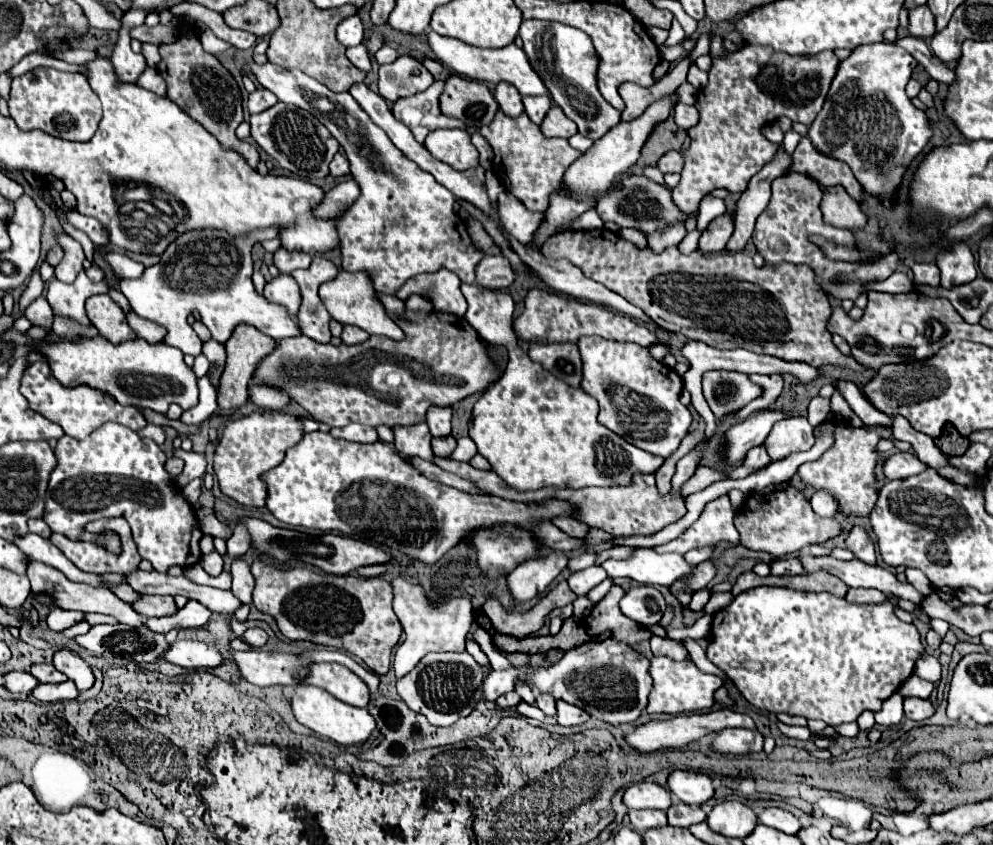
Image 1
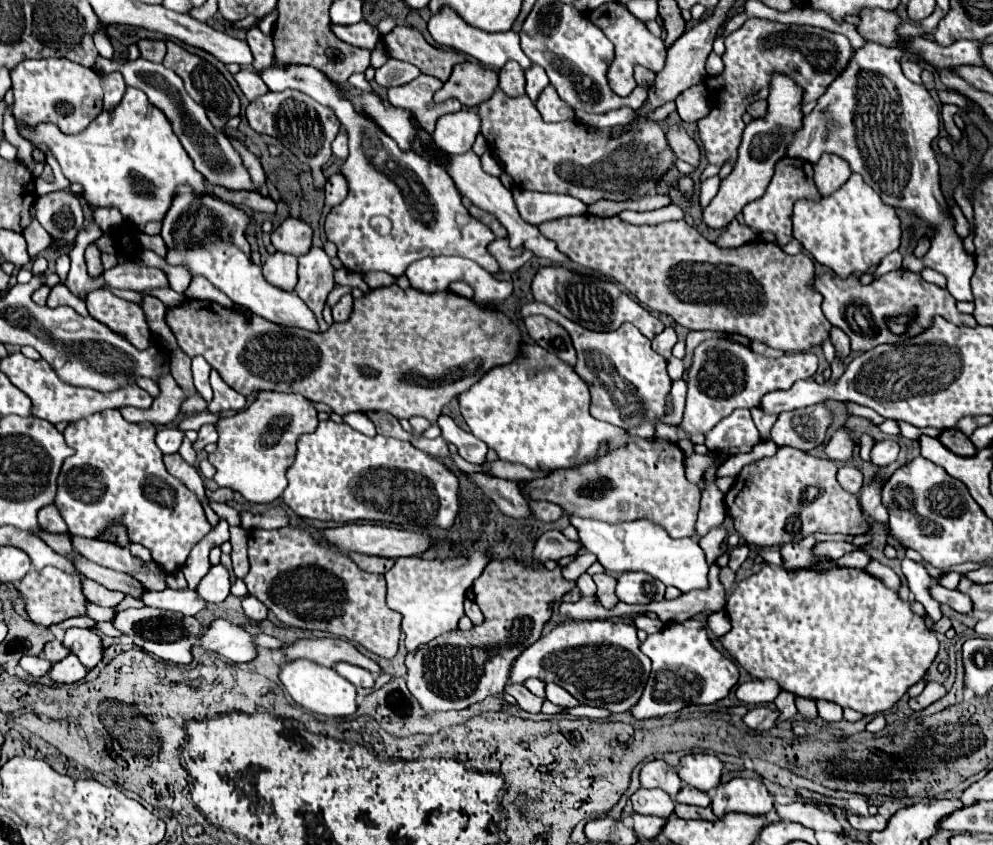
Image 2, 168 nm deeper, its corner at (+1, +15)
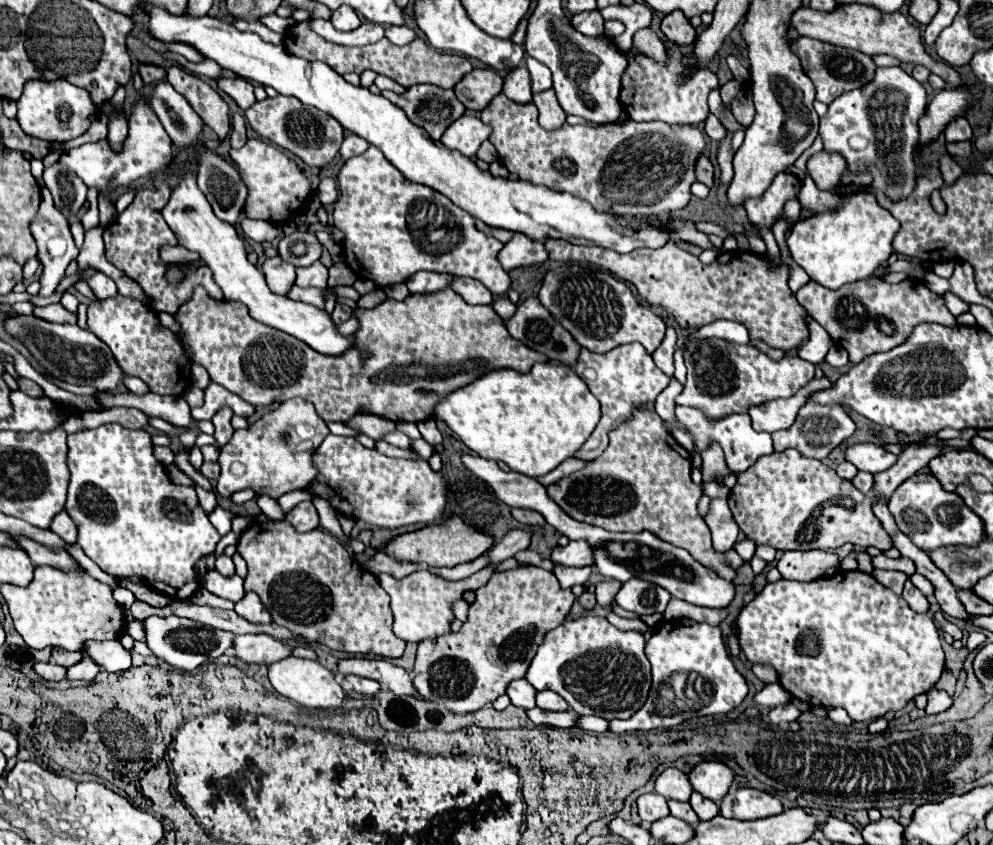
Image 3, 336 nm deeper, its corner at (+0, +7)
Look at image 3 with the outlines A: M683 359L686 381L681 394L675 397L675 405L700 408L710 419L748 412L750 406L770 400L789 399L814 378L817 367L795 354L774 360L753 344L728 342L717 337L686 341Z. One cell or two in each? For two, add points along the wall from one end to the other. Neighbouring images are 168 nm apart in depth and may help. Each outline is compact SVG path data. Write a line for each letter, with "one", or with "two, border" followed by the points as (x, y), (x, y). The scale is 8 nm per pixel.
A: one

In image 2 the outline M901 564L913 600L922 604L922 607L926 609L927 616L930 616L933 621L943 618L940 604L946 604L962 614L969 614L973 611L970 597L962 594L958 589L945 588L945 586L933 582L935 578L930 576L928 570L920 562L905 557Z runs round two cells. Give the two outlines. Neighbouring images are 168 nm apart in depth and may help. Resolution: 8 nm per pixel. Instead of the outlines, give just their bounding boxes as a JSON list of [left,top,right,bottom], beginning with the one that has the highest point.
[[902,557,943,621],[929,582,973,614]]

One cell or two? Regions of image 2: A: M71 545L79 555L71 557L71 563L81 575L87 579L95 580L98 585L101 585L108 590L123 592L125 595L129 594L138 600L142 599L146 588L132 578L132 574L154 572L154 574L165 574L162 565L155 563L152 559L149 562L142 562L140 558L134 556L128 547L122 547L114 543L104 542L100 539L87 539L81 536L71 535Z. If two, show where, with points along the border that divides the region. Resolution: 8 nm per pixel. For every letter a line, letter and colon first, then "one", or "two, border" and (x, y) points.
A: two, border (79, 555), (104, 567), (110, 567), (129, 575)

